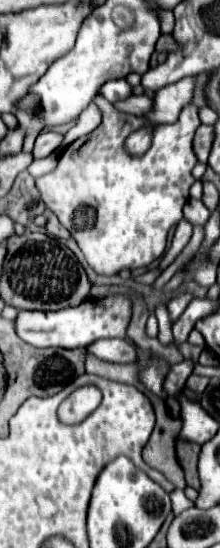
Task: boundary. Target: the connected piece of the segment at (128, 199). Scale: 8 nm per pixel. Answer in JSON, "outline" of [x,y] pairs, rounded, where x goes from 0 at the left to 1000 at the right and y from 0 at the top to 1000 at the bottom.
{"outline":[[[436,175],[427,190],[464,204],[455,230],[418,237],[400,248],[336,255],[273,281],[264,303],[227,318],[173,325],[164,339],[191,354],[209,380],[227,380],[264,394],[282,412],[318,420],[364,456],[382,460],[400,482],[445,500],[527,500],[555,489],[673,485],[745,464],[764,420],[827,401],[827,380],[855,369],[855,347],[882,336],[873,307],[891,303],[900,288],[873,274],[873,252],[891,245],[891,234],[909,230],[909,215],[900,197],[882,190],[855,190],[791,226],[700,230],[691,266],[664,281],[600,285],[573,277],[564,259],[600,241],[655,234],[664,219],[645,212],[582,212],[564,204],[527,204],[518,190],[464,182],[464,175]]]}

